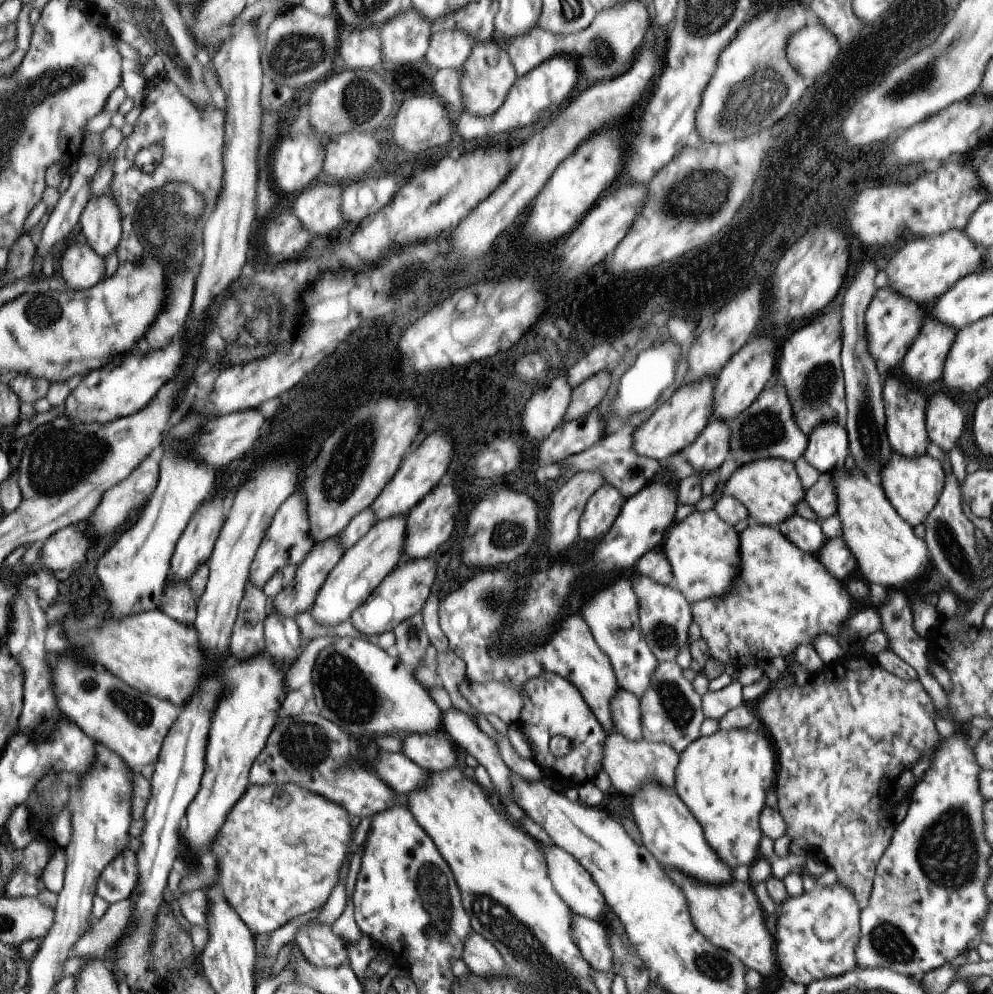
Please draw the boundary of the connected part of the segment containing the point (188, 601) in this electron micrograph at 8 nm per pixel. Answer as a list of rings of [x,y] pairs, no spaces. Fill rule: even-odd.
[[[188,580],[166,581],[157,608],[177,622],[192,625],[196,617],[196,601]]]

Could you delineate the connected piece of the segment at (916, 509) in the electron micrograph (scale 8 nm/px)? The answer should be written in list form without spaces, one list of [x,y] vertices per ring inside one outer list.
[[[891,450],[885,465],[880,470],[880,484],[885,498],[893,510],[910,526],[921,524],[934,505],[942,489],[944,472],[941,463],[926,452],[914,457],[904,457]]]

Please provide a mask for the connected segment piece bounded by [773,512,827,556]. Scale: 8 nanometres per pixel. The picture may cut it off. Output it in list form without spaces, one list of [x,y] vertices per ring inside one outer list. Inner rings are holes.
[[[792,513],[783,522],[775,527],[791,544],[800,548],[804,553],[816,556],[819,547],[823,545],[824,538],[820,529],[820,523],[806,520]]]

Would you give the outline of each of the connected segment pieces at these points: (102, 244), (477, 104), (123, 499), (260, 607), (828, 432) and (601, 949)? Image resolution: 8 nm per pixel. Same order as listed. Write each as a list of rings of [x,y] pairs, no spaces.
[[[109,188],[97,198],[88,199],[81,211],[80,238],[101,258],[113,253],[118,245],[122,233],[119,211]]]
[[[497,38],[473,45],[467,60],[461,66],[461,70],[462,110],[479,118],[487,118],[495,114],[516,79],[504,43]]]
[[[156,453],[147,455],[129,476],[102,494],[90,515],[99,534],[111,534],[127,520],[131,508],[139,508],[149,498],[158,481],[158,461]]]
[[[246,583],[230,630],[228,650],[236,659],[245,660],[264,650],[262,620],[269,599],[253,583]]]
[[[833,421],[817,425],[807,436],[804,459],[817,472],[831,474],[843,467],[848,453],[844,427]]]
[[[573,913],[570,932],[580,955],[589,966],[615,974],[603,922]]]

